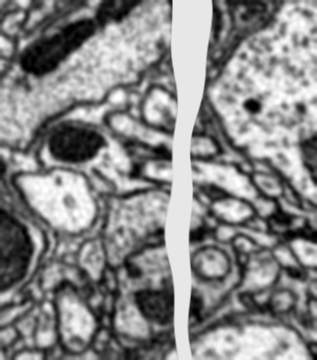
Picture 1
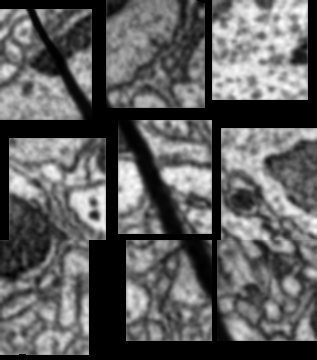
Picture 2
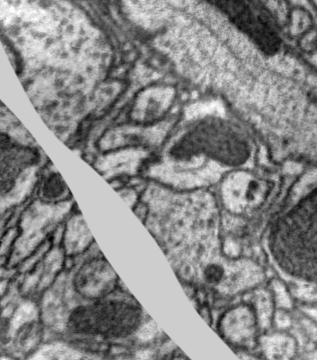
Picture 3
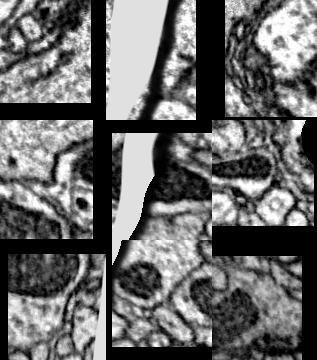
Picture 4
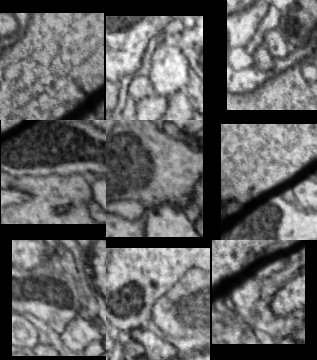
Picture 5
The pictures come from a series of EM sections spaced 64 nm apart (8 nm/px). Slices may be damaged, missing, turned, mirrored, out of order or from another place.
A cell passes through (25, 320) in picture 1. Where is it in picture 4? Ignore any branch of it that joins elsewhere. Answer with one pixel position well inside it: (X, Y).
(65, 346)

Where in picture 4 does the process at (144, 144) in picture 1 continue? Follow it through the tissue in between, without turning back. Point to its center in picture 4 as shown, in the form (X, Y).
(226, 135)

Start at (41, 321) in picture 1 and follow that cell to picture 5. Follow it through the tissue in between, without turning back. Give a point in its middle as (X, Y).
(169, 70)

